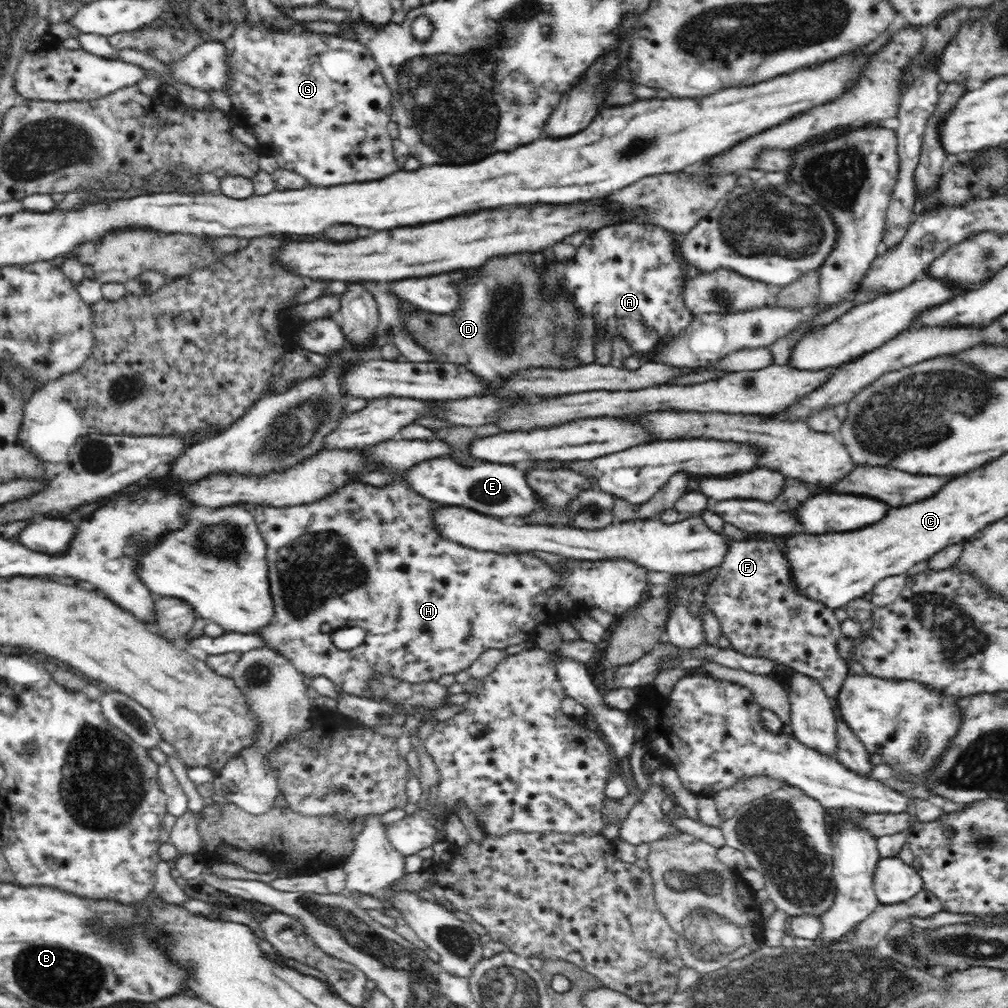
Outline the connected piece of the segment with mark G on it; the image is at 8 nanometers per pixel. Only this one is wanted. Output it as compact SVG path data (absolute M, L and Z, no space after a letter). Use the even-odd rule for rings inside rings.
M245 18L235 31L224 42L228 49L228 63L232 67L232 82L227 84L227 95L232 101L232 118L242 128L250 131L258 140L261 153L273 156L278 162L279 169L294 172L306 178L313 187L332 187L340 184L367 183L372 180L382 180L400 171L396 167L393 152L393 140L388 133L388 122L391 120L391 88L379 71L369 48L356 39L346 39L328 33L311 33L306 31L302 23L296 23L289 29L268 29L266 25L252 23Z

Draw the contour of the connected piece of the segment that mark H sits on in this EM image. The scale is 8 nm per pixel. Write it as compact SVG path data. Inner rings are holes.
M394 479L390 484L383 487L359 483L358 481L348 483L327 497L308 504L287 507L255 505L250 508L255 516L260 533L262 533L264 541L266 541L269 585L274 607L272 624L268 624L268 628L262 628L258 632L258 635L262 637L262 641L268 644L268 647L275 649L290 660L290 663L305 676L312 678L326 676L334 683L334 687L338 692L372 699L370 682L372 682L376 673L378 675L380 673L390 673L390 675L400 677L400 679L407 680L411 684L434 682L443 674L455 675L461 670L466 670L486 650L492 648L506 649L526 640L527 642L532 641L536 637L535 632L538 625L550 624L557 626L564 623L564 614L552 614L552 608L560 610L560 612L566 612L566 614L572 614L572 608L578 602L582 602L586 606L598 606L598 608L609 612L618 619L624 616L628 610L636 607L636 604L642 600L642 594L650 587L646 577L648 570L639 565L631 565L625 559L608 559L604 561L576 559L564 563L548 564L530 553L502 554L465 547L463 544L444 539L438 531L434 531L434 525L432 525L432 514L436 510L434 506L438 506L436 501L428 500L416 493L402 479ZM356 625L366 630L364 643L352 648L352 650L340 650L334 646L334 642L329 636L331 630L336 632L340 628Z

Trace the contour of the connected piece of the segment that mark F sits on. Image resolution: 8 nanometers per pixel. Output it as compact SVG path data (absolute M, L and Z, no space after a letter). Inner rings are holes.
M732 538L729 542L727 553L724 560L718 567L718 572L714 579L708 584L706 588L704 601L705 606L709 608L716 616L722 627L723 636L731 643L732 649L736 652L747 656L758 656L759 658L768 658L774 660L778 665L786 665L786 667L792 667L795 672L810 676L823 687L825 694L835 702L838 698L838 692L844 684L844 679L848 676L848 662L844 661L840 655L838 655L838 640L842 638L841 623L837 620L837 616L832 608L828 608L825 604L810 600L807 596L802 596L796 589L795 584L791 581L791 572L789 562L786 560L785 554L782 551L781 541L778 539L772 539L770 541L765 540L743 540L735 541Z

